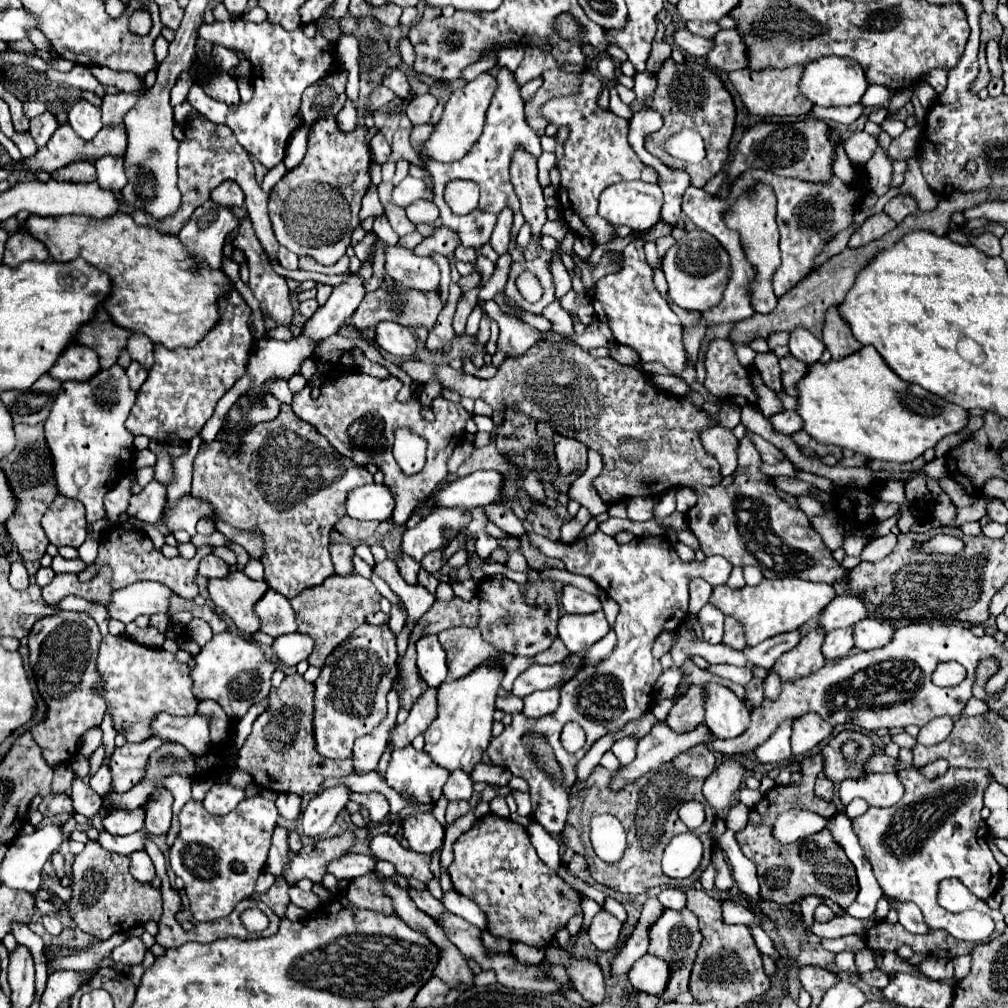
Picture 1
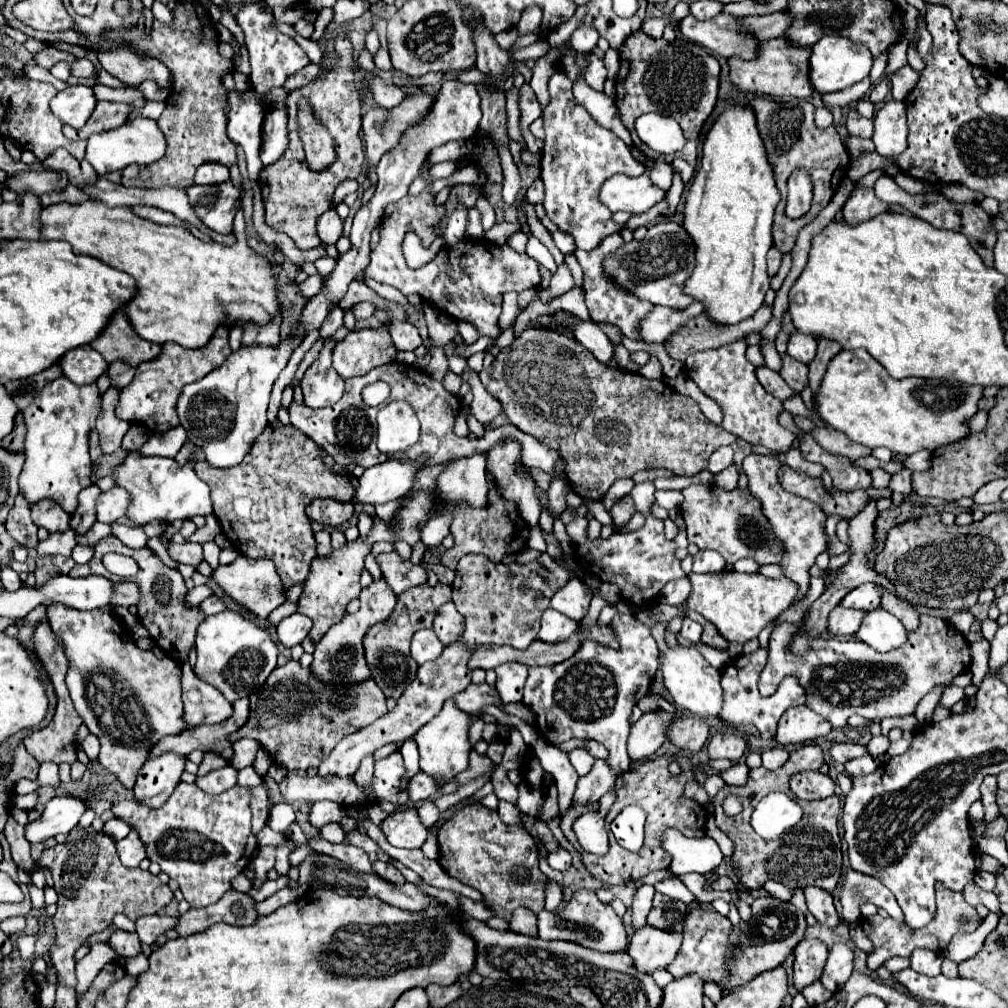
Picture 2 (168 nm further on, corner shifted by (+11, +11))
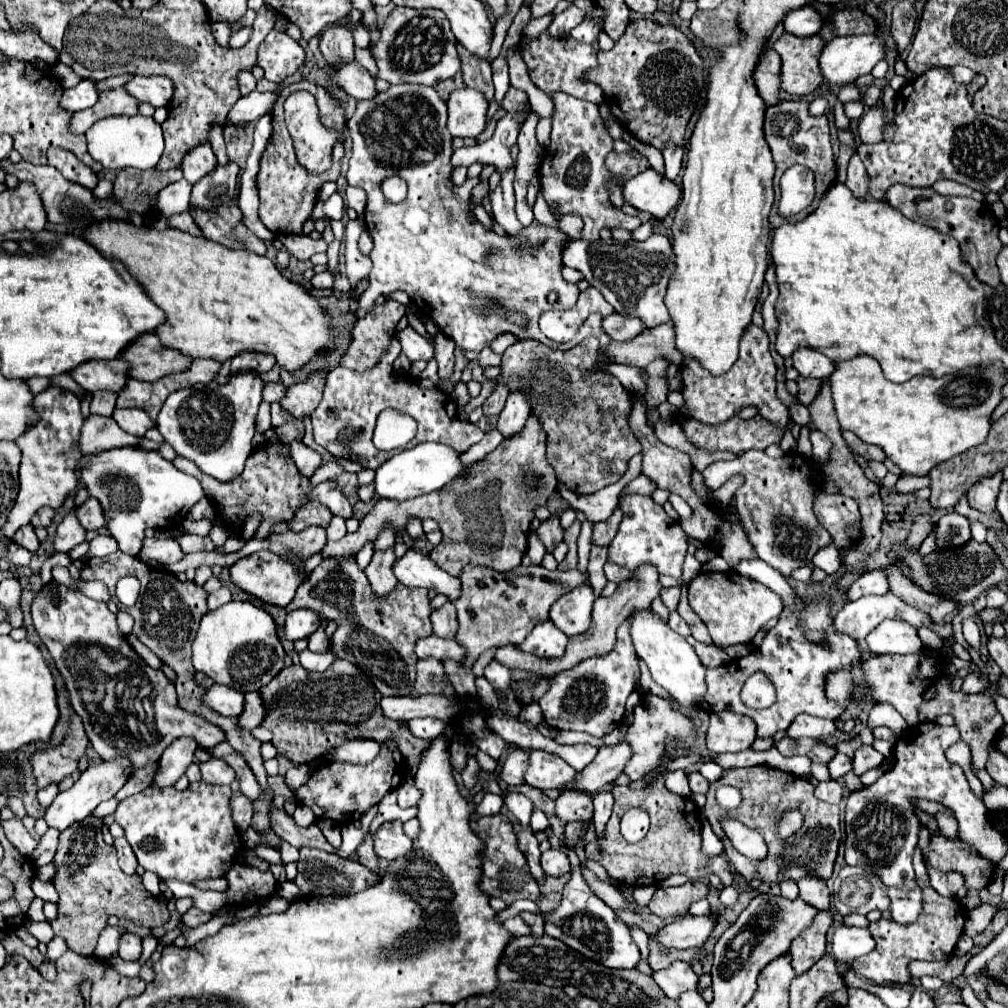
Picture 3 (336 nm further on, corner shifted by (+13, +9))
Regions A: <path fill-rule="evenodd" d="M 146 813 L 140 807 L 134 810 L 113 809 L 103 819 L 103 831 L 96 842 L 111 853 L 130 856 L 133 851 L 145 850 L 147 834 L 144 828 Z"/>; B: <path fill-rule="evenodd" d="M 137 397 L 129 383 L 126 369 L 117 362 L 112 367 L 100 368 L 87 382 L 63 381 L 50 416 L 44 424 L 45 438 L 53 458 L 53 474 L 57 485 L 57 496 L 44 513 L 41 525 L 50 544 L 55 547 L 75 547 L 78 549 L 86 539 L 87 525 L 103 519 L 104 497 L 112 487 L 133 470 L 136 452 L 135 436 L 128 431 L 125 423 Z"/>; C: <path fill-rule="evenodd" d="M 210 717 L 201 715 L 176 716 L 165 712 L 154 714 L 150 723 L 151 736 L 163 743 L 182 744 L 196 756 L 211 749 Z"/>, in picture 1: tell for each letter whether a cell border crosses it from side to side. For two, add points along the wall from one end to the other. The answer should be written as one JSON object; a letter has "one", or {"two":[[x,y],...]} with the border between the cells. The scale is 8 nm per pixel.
{"A":{"two":[[142,829],[140,828],[130,834],[120,836],[112,835],[105,830]]},"B":{"two":[[57,494],[59,493],[80,501],[84,507],[84,517],[87,524]]},"C":"one"}

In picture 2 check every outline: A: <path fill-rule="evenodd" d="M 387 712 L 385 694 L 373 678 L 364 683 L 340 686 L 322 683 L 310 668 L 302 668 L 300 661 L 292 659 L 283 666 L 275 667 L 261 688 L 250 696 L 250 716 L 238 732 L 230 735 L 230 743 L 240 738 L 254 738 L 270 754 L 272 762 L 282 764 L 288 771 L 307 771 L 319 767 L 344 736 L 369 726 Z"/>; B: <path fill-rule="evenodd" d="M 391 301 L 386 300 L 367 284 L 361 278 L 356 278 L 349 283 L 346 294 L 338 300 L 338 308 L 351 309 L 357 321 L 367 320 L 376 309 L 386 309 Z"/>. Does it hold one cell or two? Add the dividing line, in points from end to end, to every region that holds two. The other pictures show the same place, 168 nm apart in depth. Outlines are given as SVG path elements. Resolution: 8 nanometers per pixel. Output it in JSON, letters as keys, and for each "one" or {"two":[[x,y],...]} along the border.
{"A":"one","B":{"two":[[376,308],[369,300],[363,300],[358,302],[352,309]]}}

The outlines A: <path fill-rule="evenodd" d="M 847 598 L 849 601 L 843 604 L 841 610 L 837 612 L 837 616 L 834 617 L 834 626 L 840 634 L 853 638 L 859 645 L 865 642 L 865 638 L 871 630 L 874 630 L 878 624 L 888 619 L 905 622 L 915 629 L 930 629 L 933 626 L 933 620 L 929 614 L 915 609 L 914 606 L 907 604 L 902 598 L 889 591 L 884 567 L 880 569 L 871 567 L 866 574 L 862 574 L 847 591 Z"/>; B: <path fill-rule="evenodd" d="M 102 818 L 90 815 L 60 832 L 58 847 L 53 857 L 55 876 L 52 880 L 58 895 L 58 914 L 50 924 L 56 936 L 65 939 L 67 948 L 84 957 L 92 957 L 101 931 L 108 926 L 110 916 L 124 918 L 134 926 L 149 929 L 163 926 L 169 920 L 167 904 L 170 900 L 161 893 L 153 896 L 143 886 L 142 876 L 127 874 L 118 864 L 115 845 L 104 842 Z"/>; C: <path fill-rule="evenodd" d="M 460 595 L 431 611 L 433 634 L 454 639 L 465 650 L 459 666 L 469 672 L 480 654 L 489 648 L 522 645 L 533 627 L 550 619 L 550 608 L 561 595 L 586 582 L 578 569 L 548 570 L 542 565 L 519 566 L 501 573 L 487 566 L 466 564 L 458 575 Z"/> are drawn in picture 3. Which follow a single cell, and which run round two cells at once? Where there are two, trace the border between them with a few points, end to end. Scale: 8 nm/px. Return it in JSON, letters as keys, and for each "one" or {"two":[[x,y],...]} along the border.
{"A":{"two":[[889,591],[881,594],[869,594],[849,601]]},"B":"one","C":{"two":[[452,601],[457,619],[454,638]]}}

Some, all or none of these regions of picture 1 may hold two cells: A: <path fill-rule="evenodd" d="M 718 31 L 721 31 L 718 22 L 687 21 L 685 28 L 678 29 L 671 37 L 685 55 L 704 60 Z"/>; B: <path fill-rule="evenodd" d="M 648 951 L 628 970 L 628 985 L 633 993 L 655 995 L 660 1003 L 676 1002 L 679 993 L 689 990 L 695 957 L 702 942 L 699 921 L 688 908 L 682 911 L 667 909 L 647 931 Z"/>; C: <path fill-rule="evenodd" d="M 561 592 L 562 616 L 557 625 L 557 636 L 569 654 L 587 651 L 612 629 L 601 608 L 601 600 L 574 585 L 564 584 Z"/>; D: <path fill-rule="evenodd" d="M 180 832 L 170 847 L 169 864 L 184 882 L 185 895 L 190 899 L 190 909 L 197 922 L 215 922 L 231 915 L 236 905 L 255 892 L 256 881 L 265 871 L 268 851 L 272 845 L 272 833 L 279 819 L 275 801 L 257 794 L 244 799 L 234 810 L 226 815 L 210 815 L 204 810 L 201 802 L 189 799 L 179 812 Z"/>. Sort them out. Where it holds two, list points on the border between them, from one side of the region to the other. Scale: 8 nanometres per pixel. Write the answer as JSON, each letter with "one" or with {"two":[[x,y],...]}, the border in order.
{"A":{"two":[[685,29],[690,30],[694,34],[711,38]]},"B":{"two":[[647,952],[661,958],[668,966],[667,981],[658,997]]},"C":{"two":[[600,609],[586,613],[562,613]]},"D":"one"}

